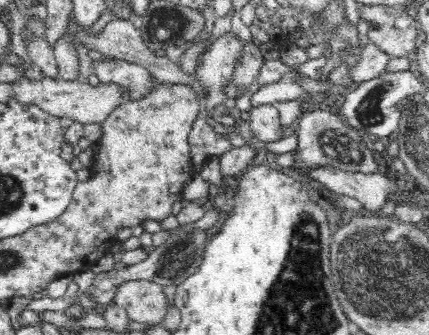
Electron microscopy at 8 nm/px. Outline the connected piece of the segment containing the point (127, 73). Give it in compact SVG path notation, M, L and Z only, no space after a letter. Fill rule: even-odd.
M116 59L114 62L93 62L93 67L101 83L117 85L121 89L124 100L140 101L158 87L141 65Z

